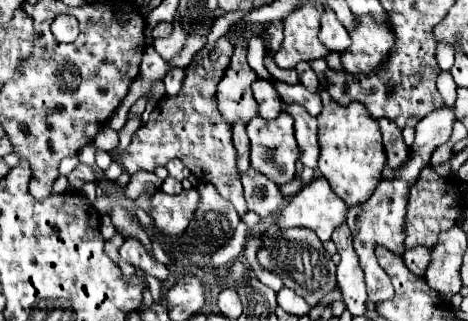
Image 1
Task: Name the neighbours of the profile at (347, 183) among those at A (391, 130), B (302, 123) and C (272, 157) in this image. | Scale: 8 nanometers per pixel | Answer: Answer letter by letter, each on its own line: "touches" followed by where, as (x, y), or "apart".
A: touches (382, 138)
B: touches (318, 142)
C: apart

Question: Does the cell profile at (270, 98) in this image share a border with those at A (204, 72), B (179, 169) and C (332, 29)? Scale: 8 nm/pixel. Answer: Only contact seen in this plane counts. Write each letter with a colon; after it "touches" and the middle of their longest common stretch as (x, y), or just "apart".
A: apart
B: apart
C: apart

